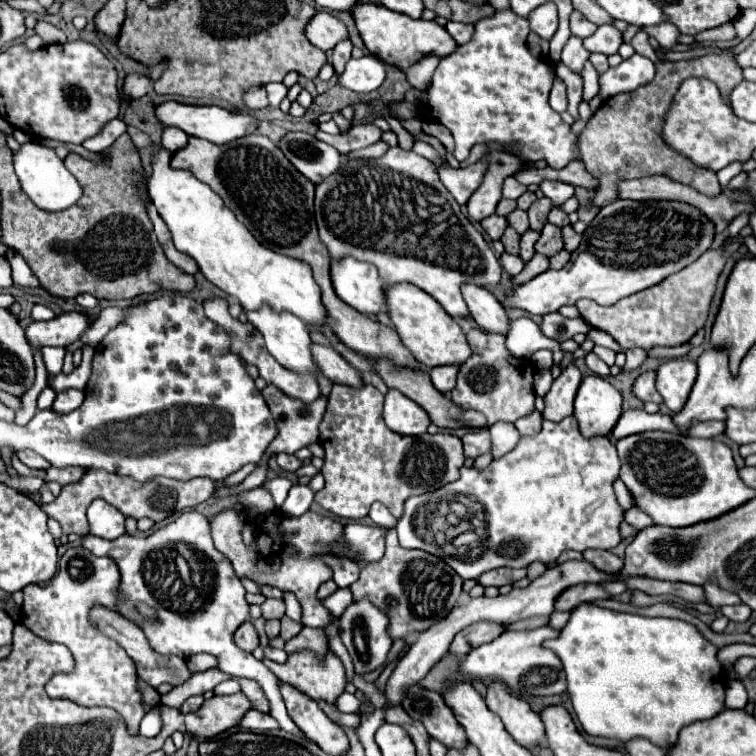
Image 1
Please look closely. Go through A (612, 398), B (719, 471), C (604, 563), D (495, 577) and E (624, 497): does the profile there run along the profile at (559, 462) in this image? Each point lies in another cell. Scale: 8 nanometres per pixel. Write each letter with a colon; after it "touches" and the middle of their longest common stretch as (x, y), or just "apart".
A: touches (582, 433)
B: touches (618, 459)
C: touches (597, 548)
D: touches (500, 567)
E: touches (615, 496)

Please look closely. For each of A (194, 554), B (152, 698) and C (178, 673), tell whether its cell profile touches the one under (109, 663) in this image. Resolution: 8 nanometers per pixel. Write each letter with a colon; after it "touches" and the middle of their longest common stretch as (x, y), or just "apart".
A: touches (114, 563)
B: touches (140, 694)
C: touches (111, 637)

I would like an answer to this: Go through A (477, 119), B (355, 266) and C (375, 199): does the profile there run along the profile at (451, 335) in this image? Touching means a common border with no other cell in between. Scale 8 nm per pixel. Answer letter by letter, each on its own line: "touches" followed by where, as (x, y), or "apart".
A: apart
B: touches (384, 299)
C: touches (426, 293)

